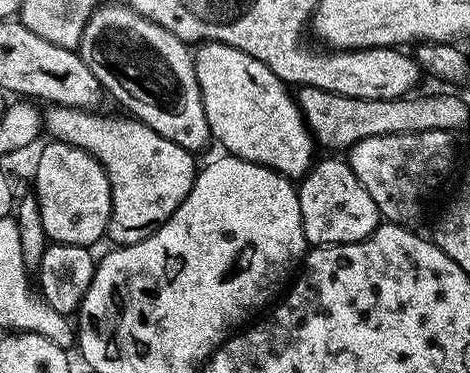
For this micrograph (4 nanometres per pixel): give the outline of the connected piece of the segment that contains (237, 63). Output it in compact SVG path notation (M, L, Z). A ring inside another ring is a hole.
M202 43L193 51L195 77L199 81L199 93L203 97L203 113L207 117L210 136L225 146L224 150L238 159L269 167L281 175L303 177L315 162L315 144L309 126L297 108L296 98L290 88L281 82L263 61L255 61L247 53L226 43Z

